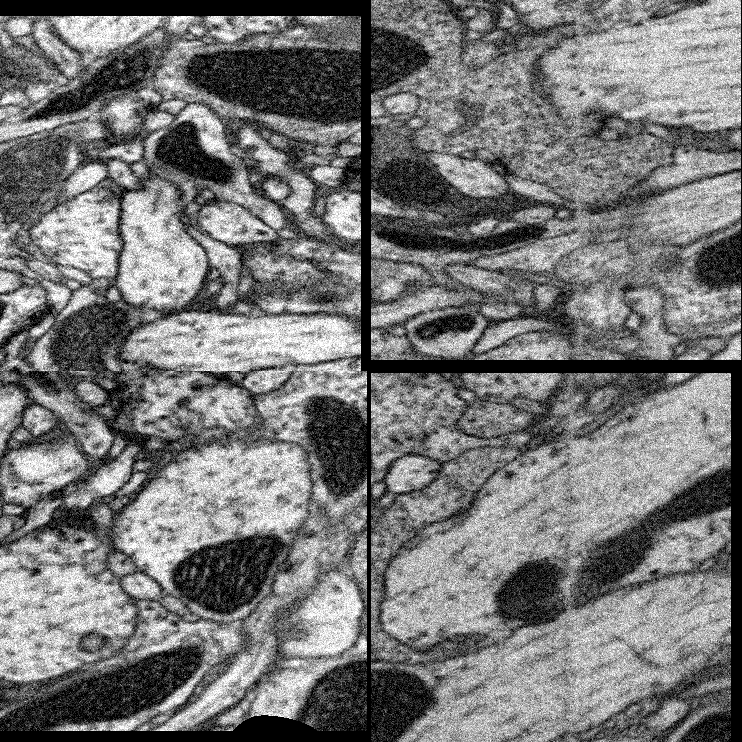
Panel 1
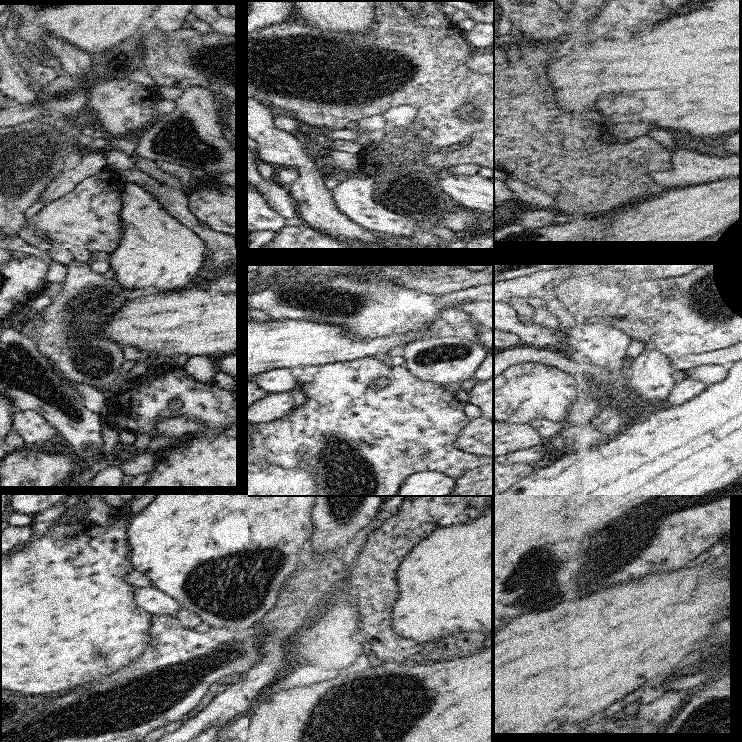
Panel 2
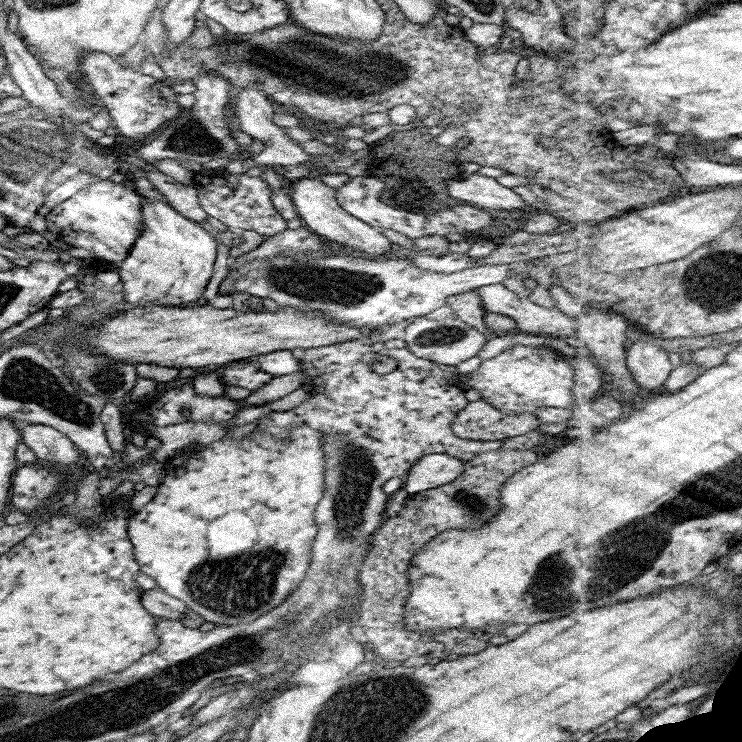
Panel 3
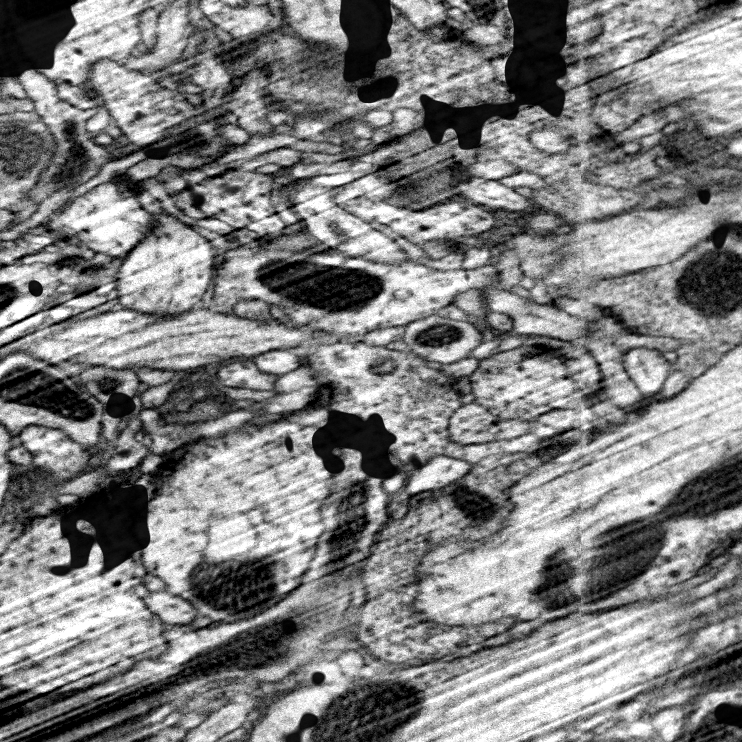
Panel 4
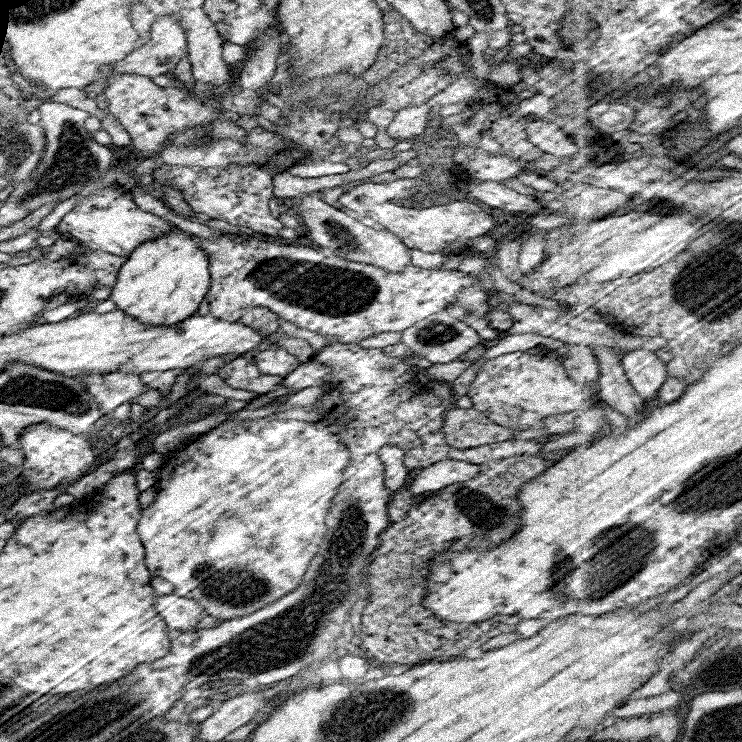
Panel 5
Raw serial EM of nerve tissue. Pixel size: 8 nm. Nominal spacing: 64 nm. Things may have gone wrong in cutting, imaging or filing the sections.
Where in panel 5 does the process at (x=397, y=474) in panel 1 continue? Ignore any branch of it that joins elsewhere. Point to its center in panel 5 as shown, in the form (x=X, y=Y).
(x=438, y=475)

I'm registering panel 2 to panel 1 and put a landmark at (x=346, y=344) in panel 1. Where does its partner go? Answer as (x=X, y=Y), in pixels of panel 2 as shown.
(x=353, y=346)

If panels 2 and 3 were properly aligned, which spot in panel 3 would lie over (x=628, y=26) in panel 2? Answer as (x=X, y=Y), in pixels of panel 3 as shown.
(x=632, y=32)

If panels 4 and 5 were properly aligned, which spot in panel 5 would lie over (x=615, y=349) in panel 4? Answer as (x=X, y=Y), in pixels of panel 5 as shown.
(x=615, y=349)

